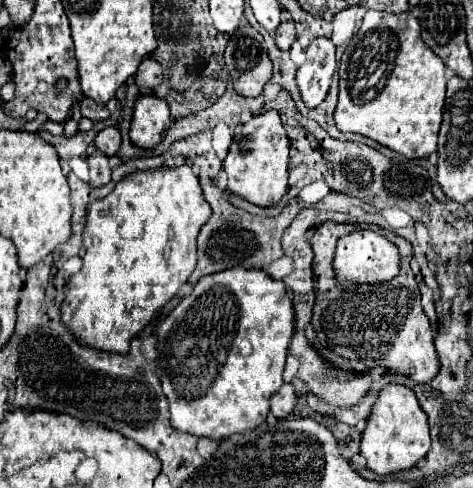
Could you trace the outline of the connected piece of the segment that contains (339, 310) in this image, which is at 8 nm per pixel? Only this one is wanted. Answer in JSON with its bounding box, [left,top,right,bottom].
[310,223,440,383]

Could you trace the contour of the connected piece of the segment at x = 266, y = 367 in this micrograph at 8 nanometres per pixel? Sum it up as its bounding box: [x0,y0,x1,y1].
[158,267,294,441]

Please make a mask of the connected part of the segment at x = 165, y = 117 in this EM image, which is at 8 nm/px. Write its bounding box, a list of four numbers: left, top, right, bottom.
[130,95,172,147]

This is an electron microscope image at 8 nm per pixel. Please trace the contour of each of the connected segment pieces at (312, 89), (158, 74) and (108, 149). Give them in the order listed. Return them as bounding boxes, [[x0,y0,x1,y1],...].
[[296,37,334,109],[134,57,162,91],[94,127,122,157]]

